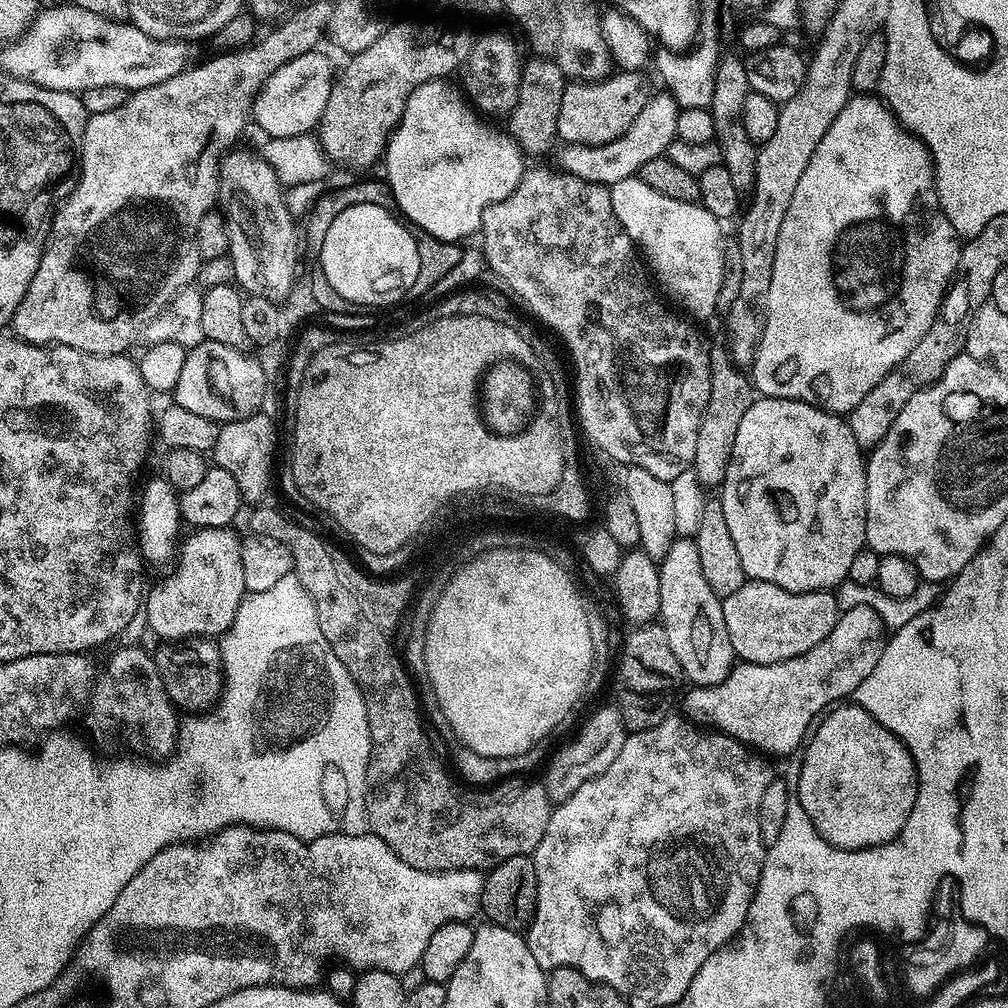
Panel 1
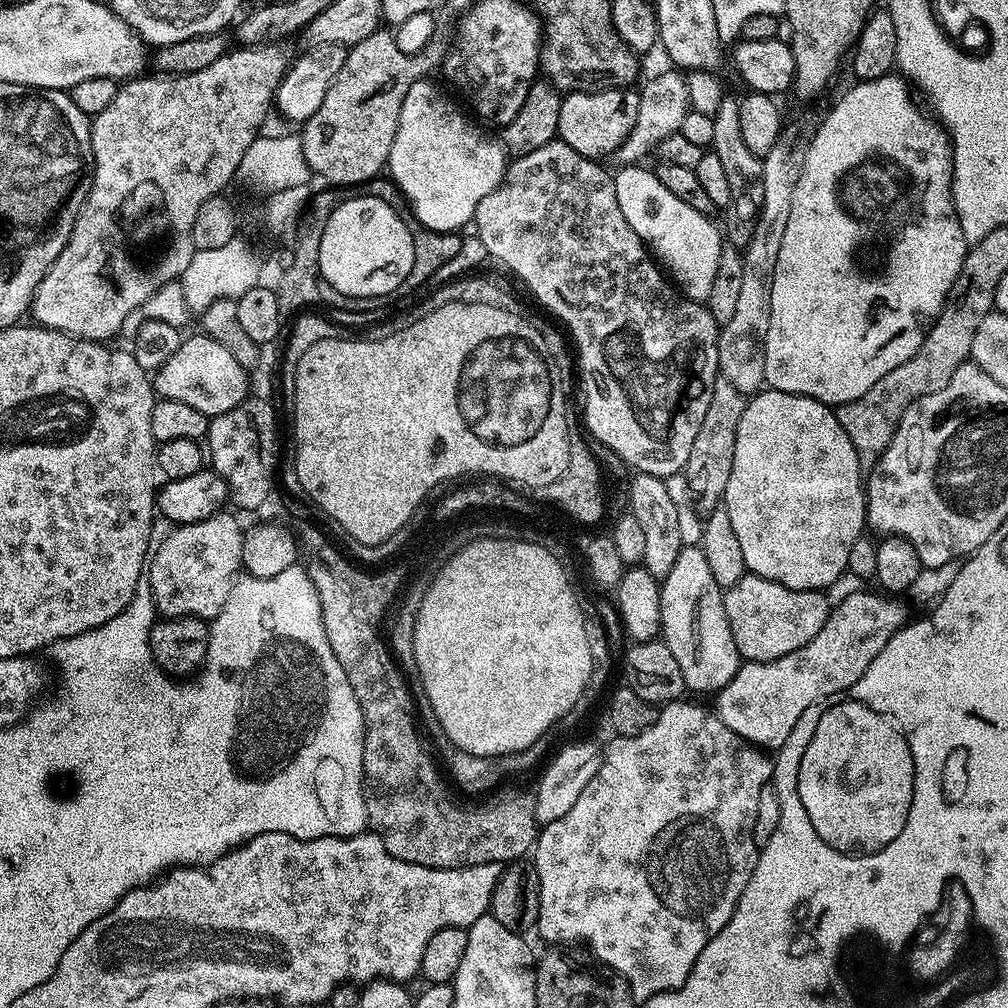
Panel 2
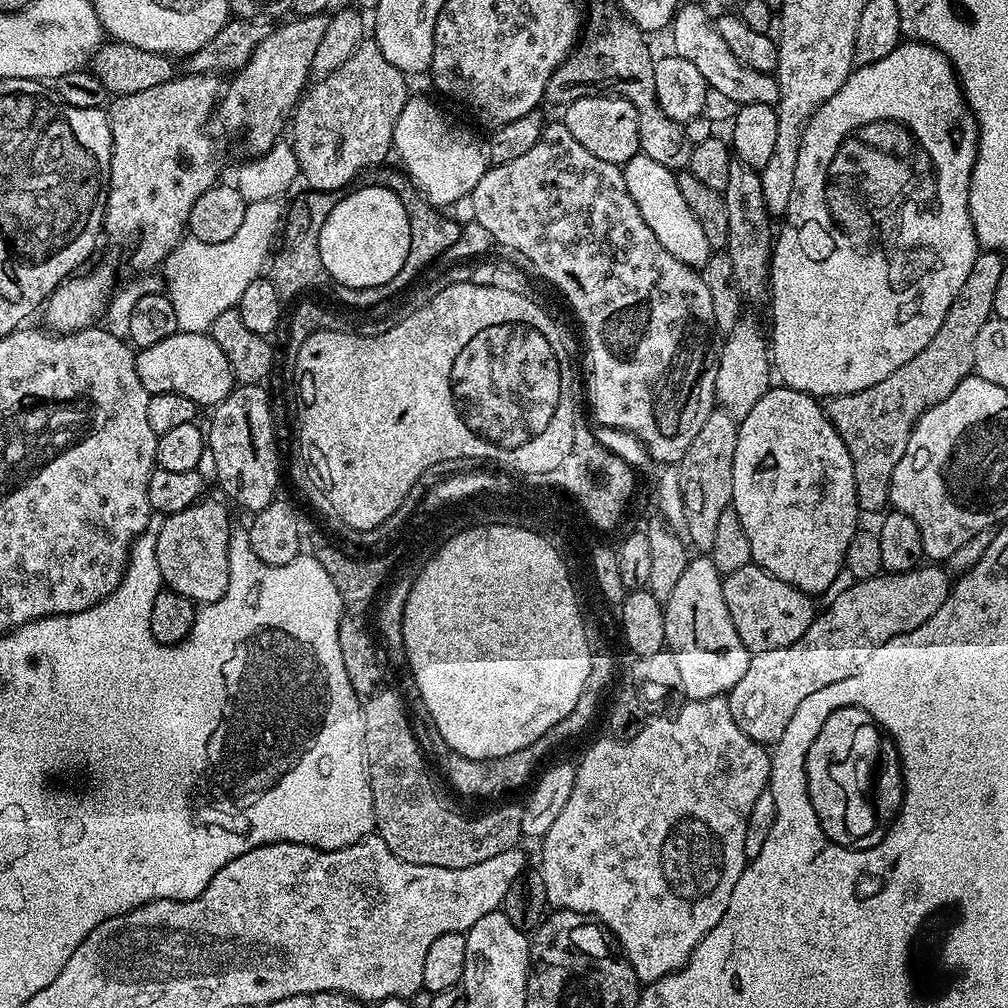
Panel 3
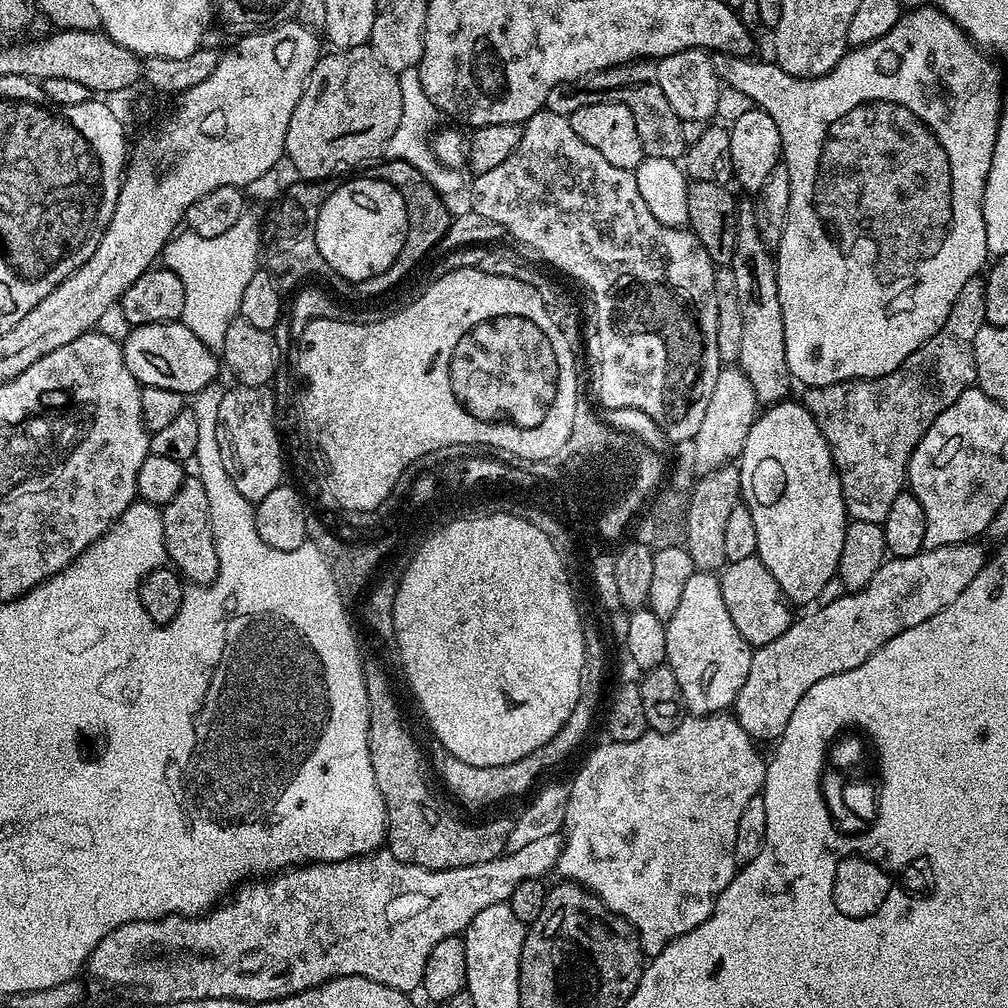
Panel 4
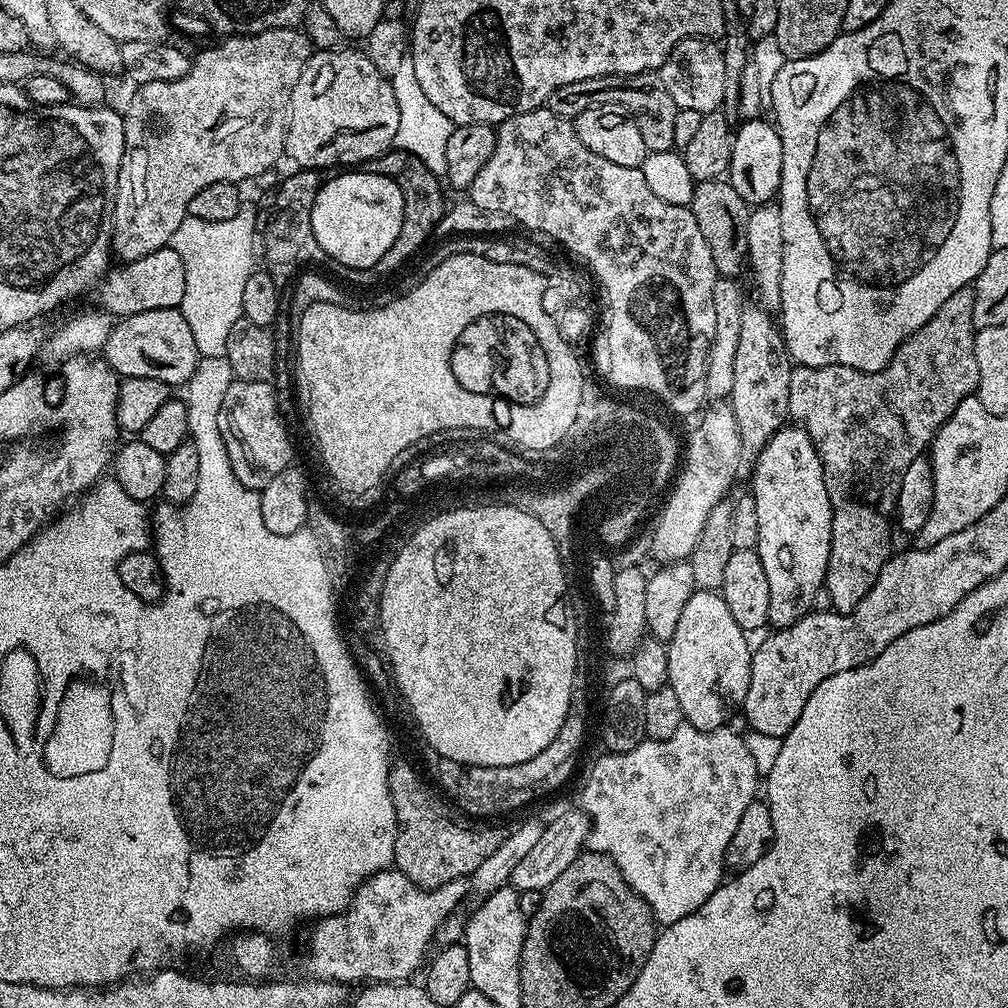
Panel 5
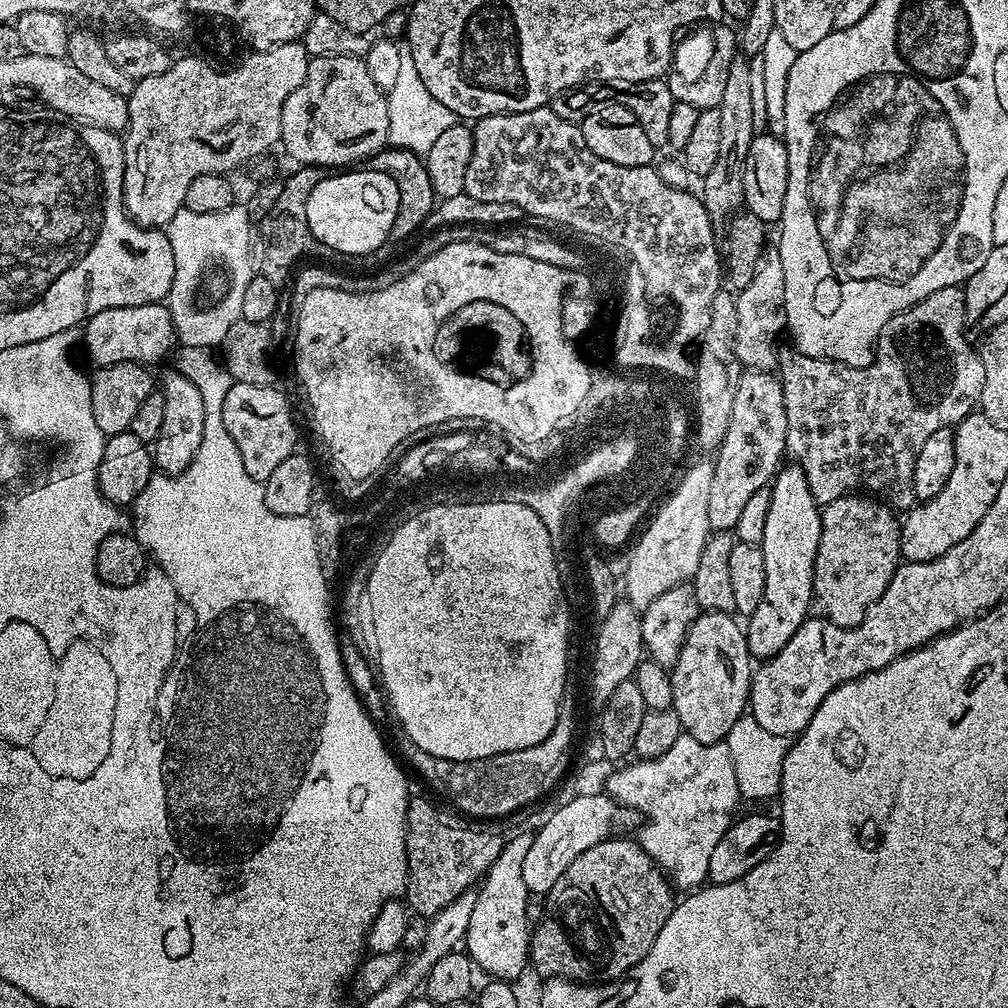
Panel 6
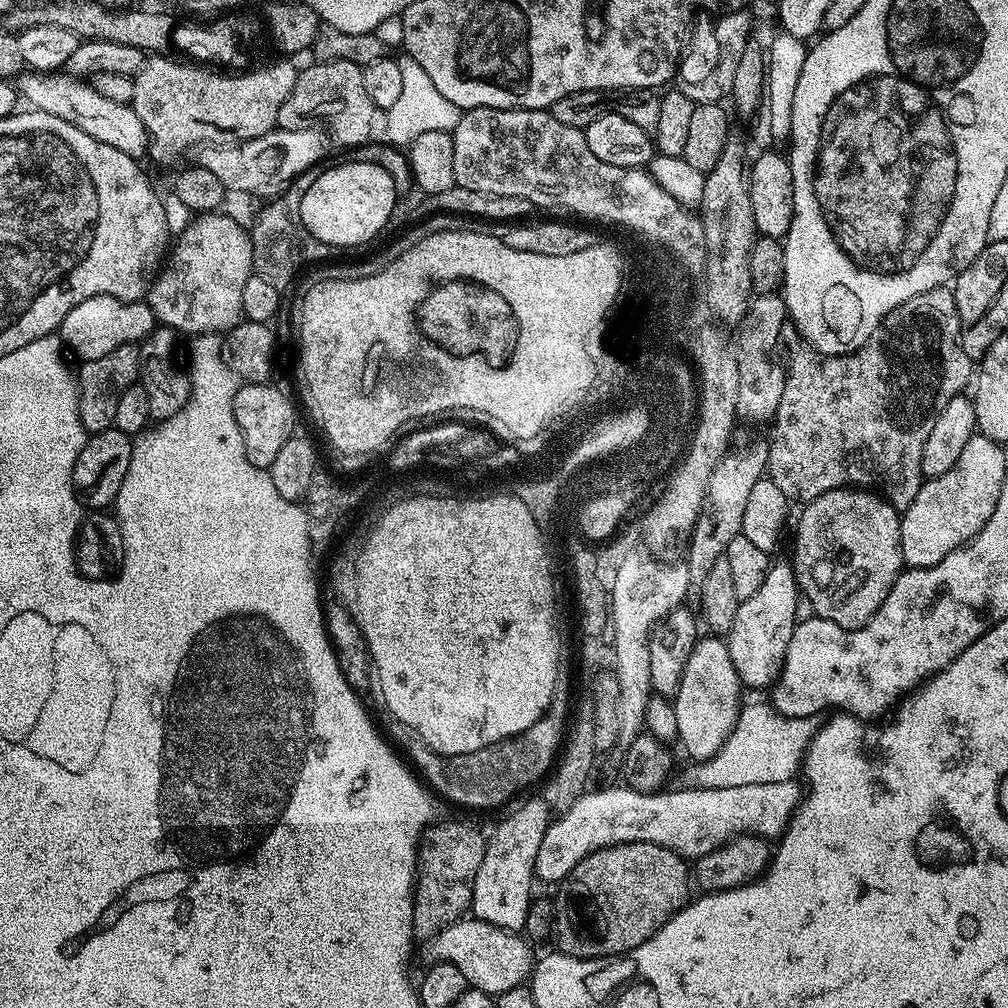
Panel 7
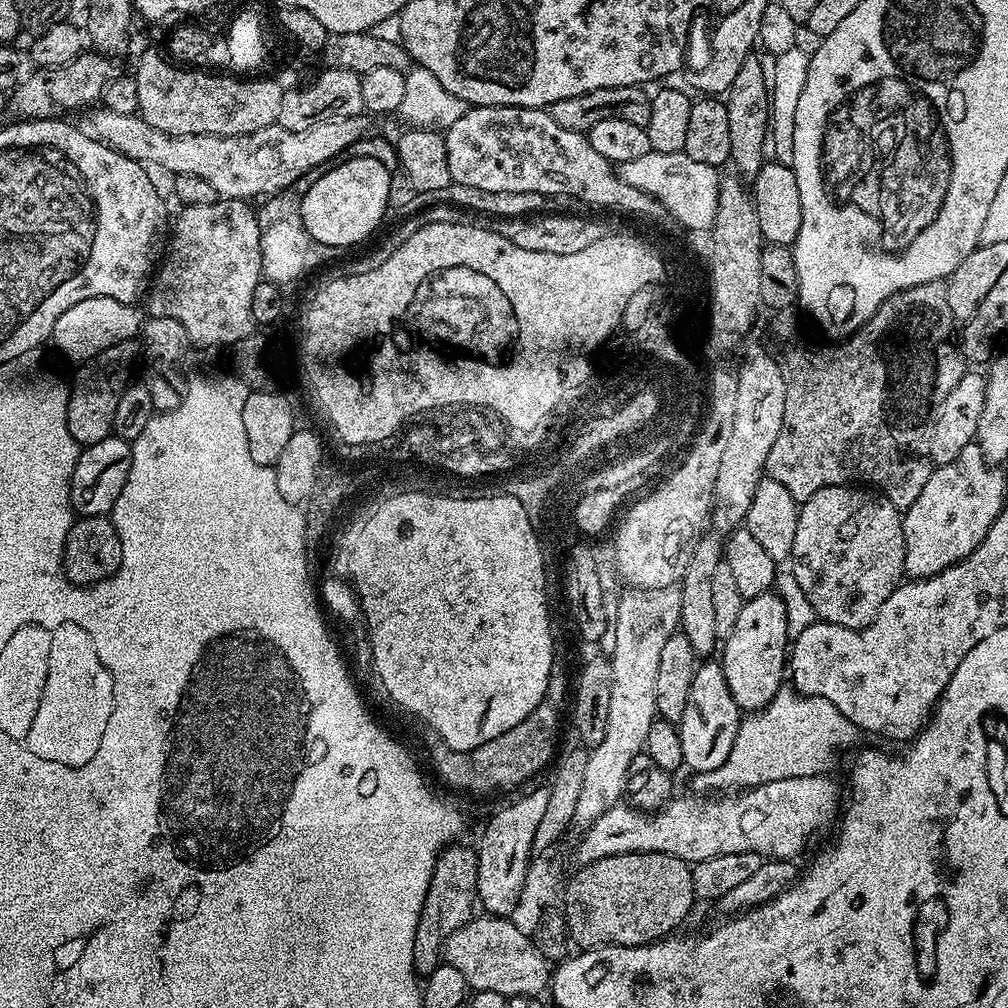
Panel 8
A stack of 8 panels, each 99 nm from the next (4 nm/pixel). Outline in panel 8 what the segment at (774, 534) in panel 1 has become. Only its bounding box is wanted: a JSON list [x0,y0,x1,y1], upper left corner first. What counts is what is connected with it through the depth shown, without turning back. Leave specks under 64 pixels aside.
[722,590,790,713]

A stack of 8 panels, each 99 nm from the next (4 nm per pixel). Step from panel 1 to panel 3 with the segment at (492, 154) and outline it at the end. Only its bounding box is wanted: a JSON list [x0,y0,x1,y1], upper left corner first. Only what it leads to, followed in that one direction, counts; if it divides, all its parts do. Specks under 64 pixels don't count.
[392,94,490,210]

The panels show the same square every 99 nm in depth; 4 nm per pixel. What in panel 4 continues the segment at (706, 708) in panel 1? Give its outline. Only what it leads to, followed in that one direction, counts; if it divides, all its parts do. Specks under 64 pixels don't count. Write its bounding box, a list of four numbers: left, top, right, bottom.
[734,542,986,742]

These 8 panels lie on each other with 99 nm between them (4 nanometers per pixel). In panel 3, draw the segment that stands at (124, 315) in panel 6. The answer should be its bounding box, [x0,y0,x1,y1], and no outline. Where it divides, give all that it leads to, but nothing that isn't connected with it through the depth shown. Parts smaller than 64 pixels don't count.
[135,330,234,406]

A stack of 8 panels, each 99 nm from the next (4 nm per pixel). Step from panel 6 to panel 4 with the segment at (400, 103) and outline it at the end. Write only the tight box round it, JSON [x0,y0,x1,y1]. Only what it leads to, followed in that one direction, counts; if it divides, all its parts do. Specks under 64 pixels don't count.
[383,67,473,216]

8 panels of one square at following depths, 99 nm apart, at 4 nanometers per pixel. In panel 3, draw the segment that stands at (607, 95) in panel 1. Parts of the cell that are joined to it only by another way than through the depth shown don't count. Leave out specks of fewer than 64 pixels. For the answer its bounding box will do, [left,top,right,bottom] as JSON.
[562,96,641,164]

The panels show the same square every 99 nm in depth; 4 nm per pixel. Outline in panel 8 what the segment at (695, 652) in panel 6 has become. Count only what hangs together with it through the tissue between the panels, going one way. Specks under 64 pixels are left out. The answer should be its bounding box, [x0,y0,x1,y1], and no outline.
[678,662,742,773]

